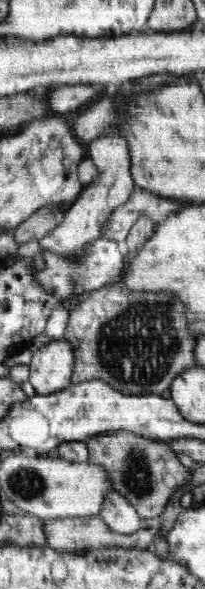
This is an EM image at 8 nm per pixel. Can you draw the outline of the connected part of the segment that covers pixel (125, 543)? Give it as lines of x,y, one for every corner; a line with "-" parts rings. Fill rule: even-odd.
99,515
98,517
72,517
54,518
44,521
44,531
47,536
47,547
58,550
58,552
81,552
82,550
93,550
103,547
120,546
124,549
144,549
150,547
156,534
162,531
161,525
156,522
151,528
138,529
136,533
122,535
114,533

